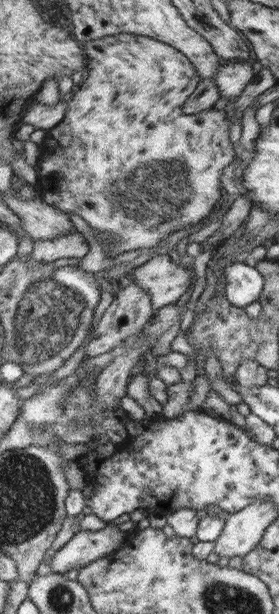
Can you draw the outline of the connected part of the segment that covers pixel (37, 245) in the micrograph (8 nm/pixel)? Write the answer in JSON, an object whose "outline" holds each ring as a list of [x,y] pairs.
{"outline":[[[73,230],[59,238],[34,240],[31,258],[39,262],[52,262],[65,257],[82,258],[91,253],[91,243],[87,237]]]}

